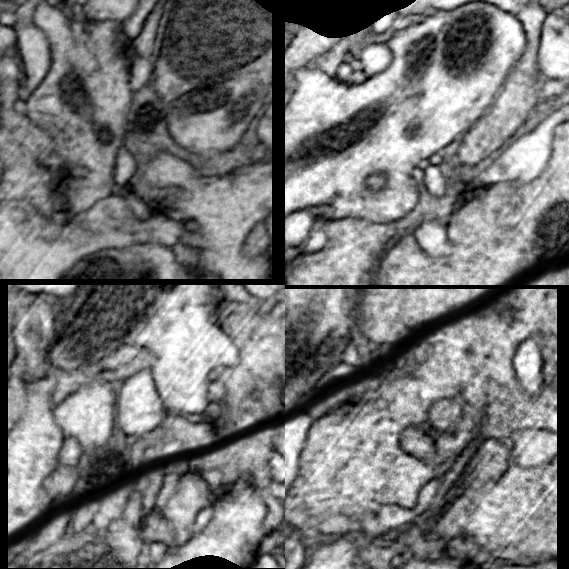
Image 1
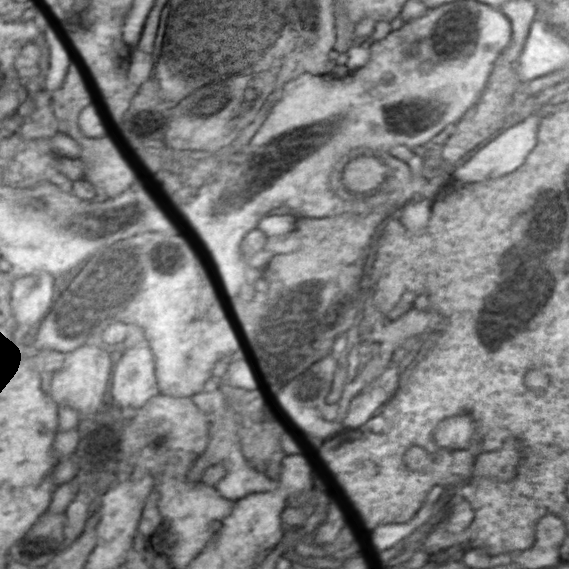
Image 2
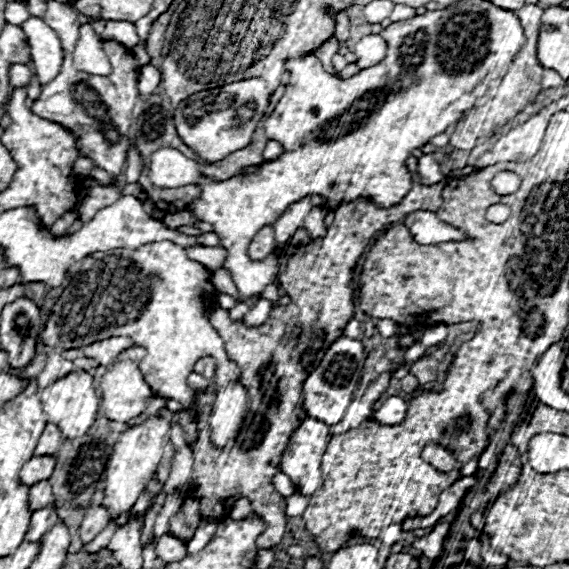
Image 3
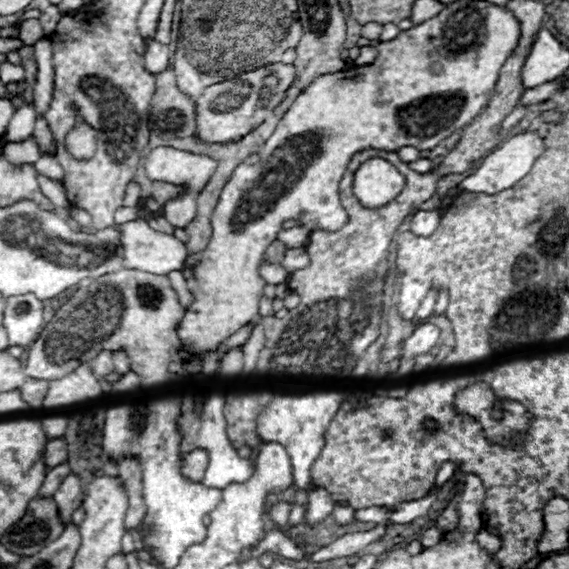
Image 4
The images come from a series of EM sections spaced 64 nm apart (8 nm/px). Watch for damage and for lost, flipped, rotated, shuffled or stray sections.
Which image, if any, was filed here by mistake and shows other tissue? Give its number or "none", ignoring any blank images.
none

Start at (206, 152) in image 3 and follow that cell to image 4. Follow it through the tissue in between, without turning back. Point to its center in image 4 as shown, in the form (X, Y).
(227, 113)

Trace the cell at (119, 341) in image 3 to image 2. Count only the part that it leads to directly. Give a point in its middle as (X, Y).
(116, 333)

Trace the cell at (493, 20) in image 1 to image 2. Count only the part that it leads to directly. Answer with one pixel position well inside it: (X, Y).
(395, 101)

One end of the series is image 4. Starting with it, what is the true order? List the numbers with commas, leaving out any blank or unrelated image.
4, 2, 1, 3

